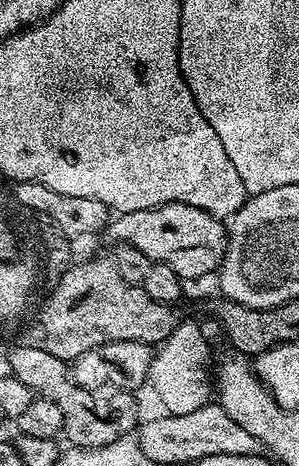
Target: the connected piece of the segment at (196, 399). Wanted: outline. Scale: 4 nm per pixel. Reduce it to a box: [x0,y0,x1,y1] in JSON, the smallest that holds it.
[149,320,213,414]

